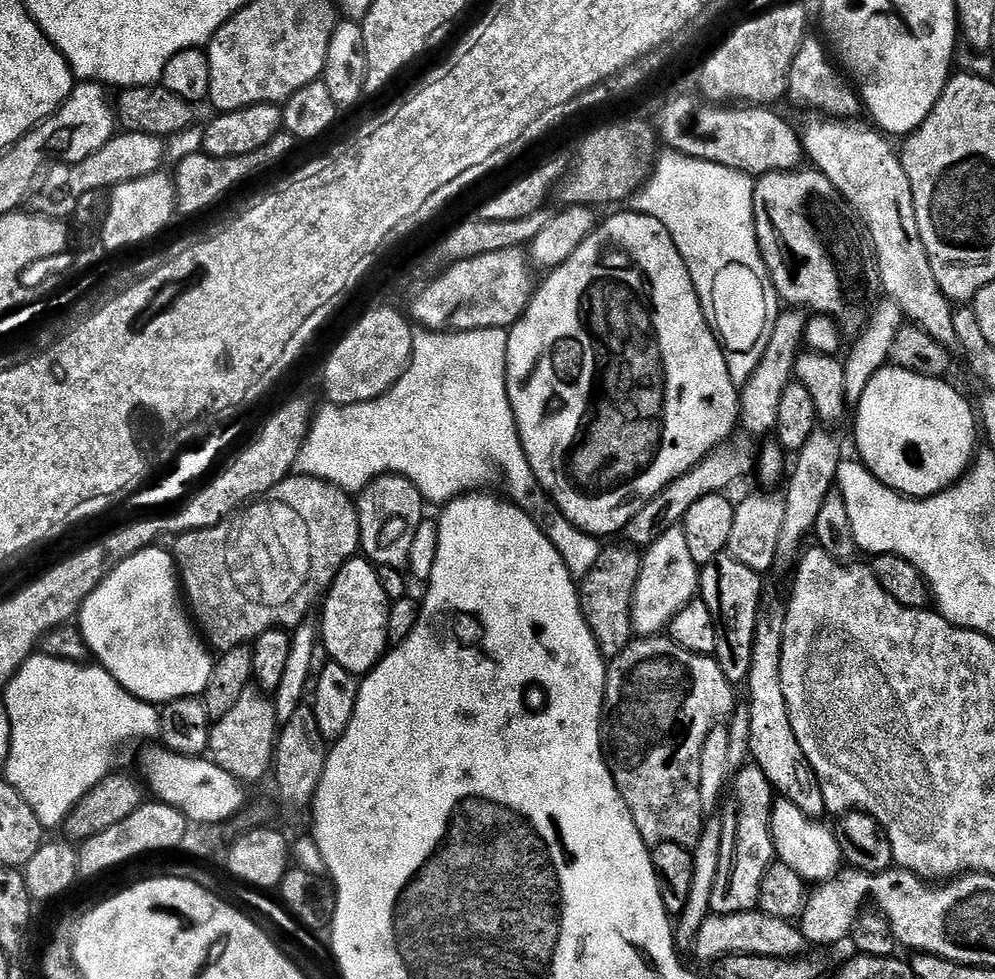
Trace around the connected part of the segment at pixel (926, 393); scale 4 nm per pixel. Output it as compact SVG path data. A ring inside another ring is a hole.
M881 366L863 385L864 393L856 408L859 459L887 488L893 488L902 496L923 498L952 487L968 471L974 459L976 436L978 440L977 413L948 382L944 378L914 374L895 366Z

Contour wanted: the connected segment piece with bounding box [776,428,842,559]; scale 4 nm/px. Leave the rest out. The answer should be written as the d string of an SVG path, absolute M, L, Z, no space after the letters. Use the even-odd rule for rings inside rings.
M815 429L806 444L795 455L796 465L791 465L788 484L784 490L784 512L782 528L779 530L776 555L779 559L790 557L804 540L804 535L811 533L816 526L818 510L829 499L833 491L836 471L840 465L842 453L839 444L827 429Z

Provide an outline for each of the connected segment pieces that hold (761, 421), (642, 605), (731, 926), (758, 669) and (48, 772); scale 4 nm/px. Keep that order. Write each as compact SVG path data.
M784 310L780 317L775 317L768 333L768 345L762 354L751 378L739 389L740 413L739 423L748 432L760 436L763 432L771 433L776 427L778 402L781 401L782 390L794 380L796 357L802 348L804 327L809 317L800 310Z
M675 526L661 534L646 548L640 562L640 573L632 598L632 630L637 637L647 638L667 629L674 614L697 599L700 591L701 569L690 558L683 527Z
M725 910L720 915L709 914L702 922L696 939L690 945L700 960L715 962L723 956L765 956L779 960L799 957L806 941L801 929L793 921L774 918L770 914L753 912L731 912Z
M777 614L769 620L761 619L752 647L752 665L748 671L746 687L749 712L748 752L751 763L762 770L773 789L785 796L787 803L796 808L797 813L809 818L820 818L825 815L824 791L820 789L816 775L808 764L808 759L798 746L798 738L794 738L794 730L790 726L790 714L786 710L786 694L782 694L780 681L780 650L784 637L784 618Z
M33 654L3 689L2 703L8 711L12 737L10 754L2 772L8 775L5 776L7 783L18 790L46 830L59 829L74 805L113 771L112 759L127 740L144 740L147 736L155 737L160 731L160 714L153 705L129 694L105 668L87 668L86 665Z

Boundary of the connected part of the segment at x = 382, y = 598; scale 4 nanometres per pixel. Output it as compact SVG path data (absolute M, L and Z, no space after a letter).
M367 558L347 560L327 585L327 592L328 597L324 600L324 609L320 612L320 620L318 619L318 636L322 641L323 651L324 648L328 651L327 659L331 663L342 666L342 670L346 670L352 676L363 678L379 664L389 647L388 606L390 601L386 590L382 590L377 565Z

